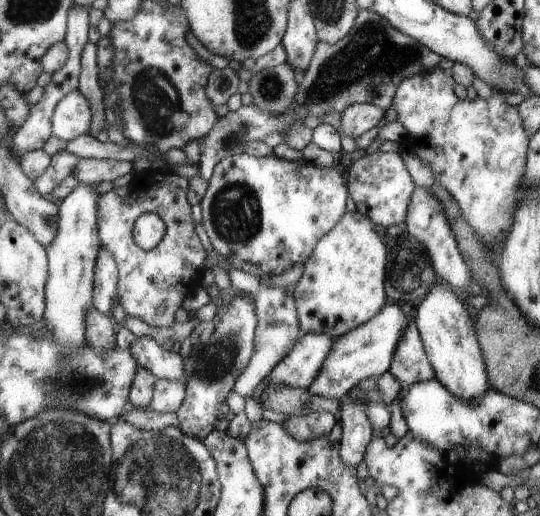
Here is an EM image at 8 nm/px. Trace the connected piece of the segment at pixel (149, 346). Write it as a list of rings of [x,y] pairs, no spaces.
[[[150,336],[137,338],[127,348],[139,360],[139,365],[156,376],[157,380],[176,380],[185,384],[184,362],[180,353],[166,350]]]

